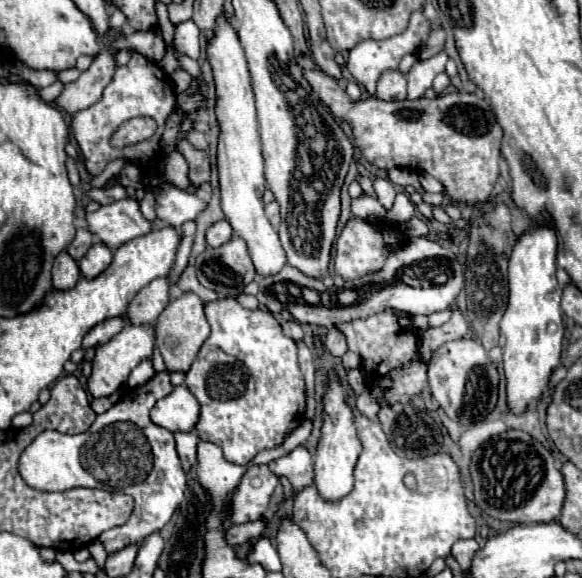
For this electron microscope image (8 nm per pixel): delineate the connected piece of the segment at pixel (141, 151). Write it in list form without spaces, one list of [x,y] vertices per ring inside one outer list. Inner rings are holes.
[[[131,51],[129,63],[115,71],[115,75],[113,75],[111,83],[105,87],[101,99],[95,105],[71,115],[71,133],[81,149],[81,157],[83,157],[83,165],[85,165],[87,173],[95,177],[101,173],[101,167],[107,167],[113,159],[125,159],[131,165],[139,167],[147,177],[155,175],[157,163],[163,159],[159,143],[161,143],[161,135],[165,131],[165,121],[175,111],[175,107],[177,107],[177,95],[175,95],[175,89],[171,89],[171,81],[167,81],[165,71],[157,63],[149,61],[145,55]],[[139,115],[149,115],[157,121],[159,129],[155,131],[153,139],[143,141],[139,145],[125,147],[125,149],[111,147],[109,145],[111,133],[123,121],[127,121],[131,117],[139,117]]]

